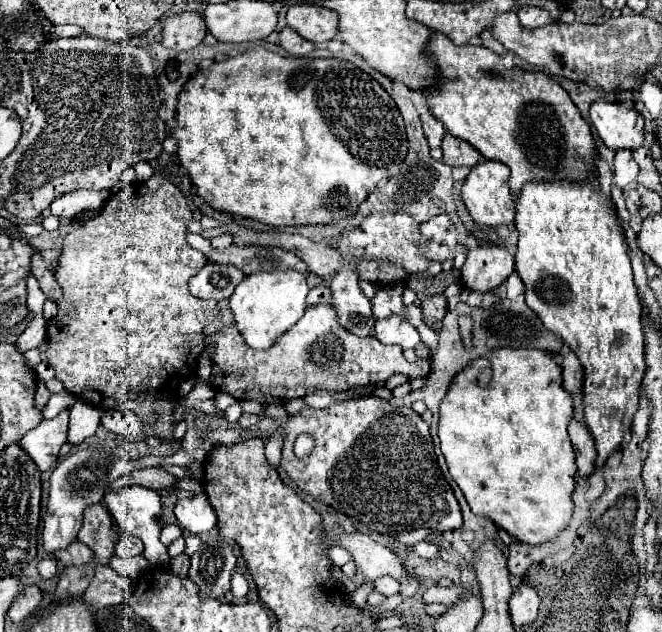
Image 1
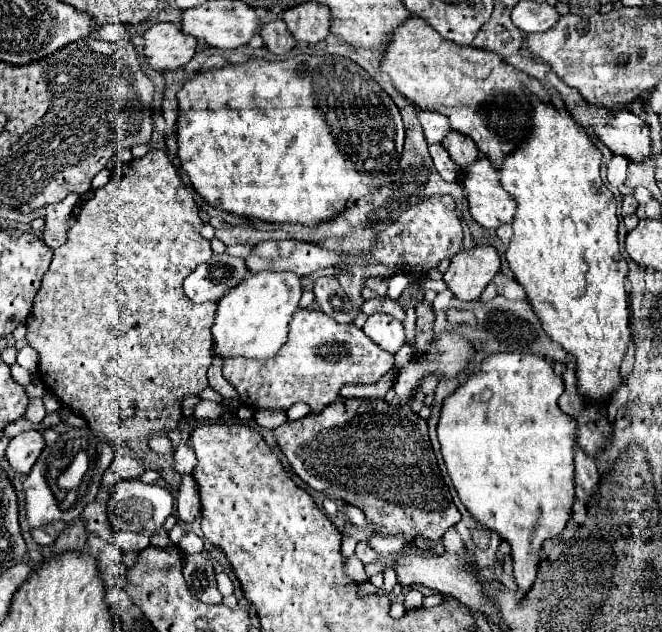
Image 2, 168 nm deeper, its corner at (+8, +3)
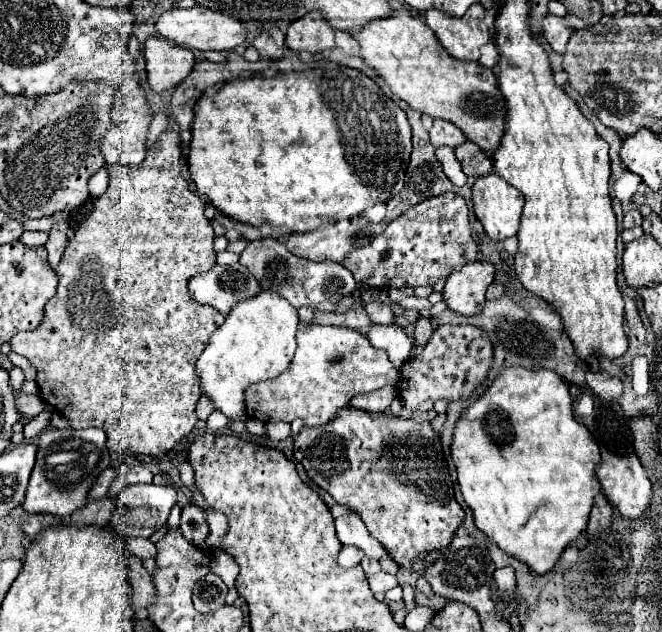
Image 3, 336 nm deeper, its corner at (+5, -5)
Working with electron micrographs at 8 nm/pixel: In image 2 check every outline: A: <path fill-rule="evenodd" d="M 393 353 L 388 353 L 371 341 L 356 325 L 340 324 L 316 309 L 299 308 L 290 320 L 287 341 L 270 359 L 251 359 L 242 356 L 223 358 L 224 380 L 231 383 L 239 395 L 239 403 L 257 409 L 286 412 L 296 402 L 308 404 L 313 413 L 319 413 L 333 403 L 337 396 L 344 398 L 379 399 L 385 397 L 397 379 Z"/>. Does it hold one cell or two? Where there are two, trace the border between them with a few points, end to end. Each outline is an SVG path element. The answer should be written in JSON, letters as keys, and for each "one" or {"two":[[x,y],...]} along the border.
{"A":{"two":[[393,368],[371,383],[344,384],[338,390],[338,395]]}}

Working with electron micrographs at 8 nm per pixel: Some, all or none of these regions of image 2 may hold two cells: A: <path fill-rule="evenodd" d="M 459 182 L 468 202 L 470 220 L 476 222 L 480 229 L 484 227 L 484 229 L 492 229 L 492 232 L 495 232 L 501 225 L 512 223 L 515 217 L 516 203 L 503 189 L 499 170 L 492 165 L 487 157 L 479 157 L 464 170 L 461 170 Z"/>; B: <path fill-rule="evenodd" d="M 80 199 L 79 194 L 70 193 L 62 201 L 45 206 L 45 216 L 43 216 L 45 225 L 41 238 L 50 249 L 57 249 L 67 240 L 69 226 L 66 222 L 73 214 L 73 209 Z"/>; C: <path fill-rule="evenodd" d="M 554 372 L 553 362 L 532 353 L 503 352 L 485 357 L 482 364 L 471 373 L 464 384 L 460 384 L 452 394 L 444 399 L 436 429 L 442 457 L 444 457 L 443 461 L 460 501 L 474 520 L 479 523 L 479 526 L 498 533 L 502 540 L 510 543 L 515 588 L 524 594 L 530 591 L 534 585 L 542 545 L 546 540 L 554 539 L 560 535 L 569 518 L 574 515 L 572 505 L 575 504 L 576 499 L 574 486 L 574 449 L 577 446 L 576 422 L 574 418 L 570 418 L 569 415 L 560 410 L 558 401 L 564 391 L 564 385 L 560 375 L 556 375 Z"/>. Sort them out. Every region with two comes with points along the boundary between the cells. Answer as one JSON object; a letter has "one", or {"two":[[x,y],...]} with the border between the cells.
{"A":"one","B":"one","C":"one"}

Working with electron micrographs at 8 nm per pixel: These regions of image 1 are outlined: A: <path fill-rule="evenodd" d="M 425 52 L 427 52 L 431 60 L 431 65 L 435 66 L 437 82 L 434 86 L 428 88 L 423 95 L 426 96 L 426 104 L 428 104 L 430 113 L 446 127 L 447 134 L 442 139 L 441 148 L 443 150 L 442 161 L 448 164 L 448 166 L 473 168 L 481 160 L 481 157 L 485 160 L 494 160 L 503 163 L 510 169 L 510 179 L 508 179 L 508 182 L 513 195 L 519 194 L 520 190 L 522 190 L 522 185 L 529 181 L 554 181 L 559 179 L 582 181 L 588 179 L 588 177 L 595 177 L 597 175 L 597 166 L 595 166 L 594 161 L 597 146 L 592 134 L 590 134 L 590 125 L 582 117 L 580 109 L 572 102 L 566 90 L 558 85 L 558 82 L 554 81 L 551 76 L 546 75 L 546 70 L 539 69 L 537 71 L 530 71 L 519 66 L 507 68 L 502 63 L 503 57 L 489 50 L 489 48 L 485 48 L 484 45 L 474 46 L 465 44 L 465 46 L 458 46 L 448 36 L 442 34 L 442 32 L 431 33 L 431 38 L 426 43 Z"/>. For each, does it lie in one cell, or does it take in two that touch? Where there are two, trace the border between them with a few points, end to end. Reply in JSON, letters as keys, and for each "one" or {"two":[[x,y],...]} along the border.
{"A":{"two":[[447,133],[449,132],[467,141],[481,156]]}}

